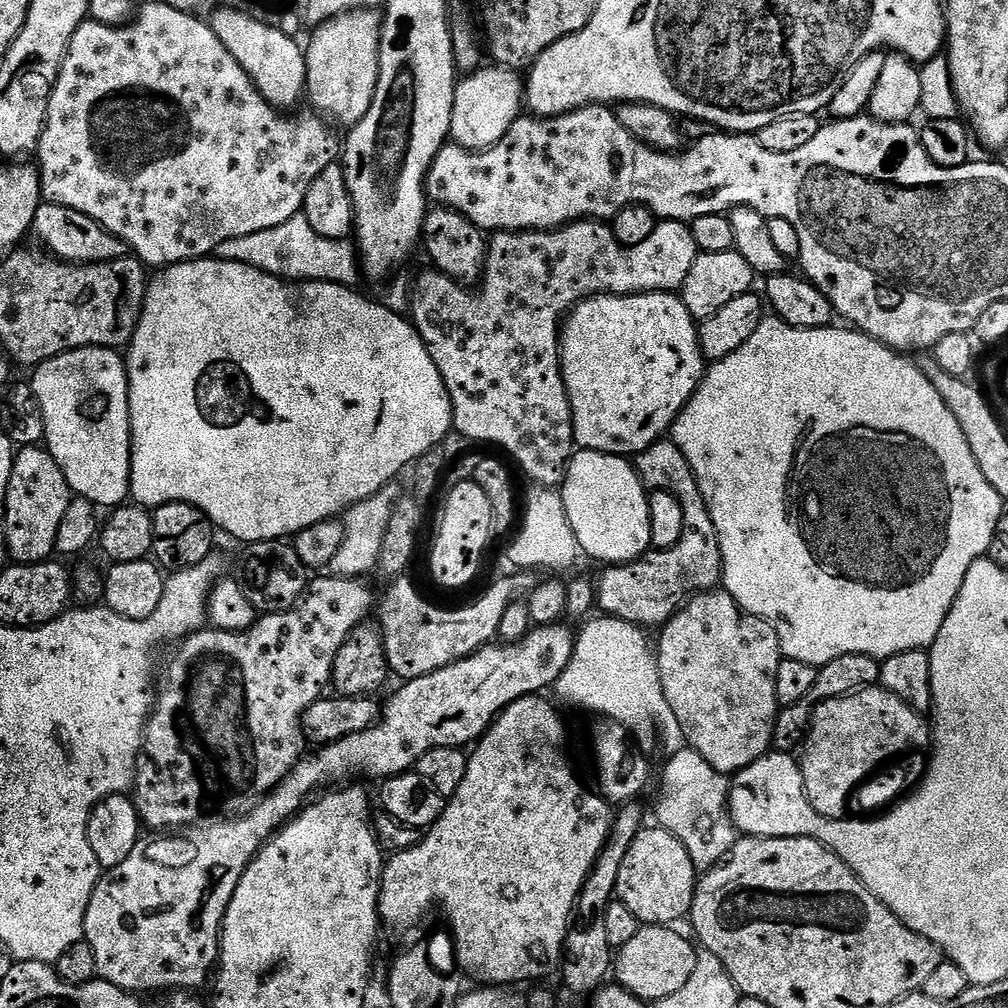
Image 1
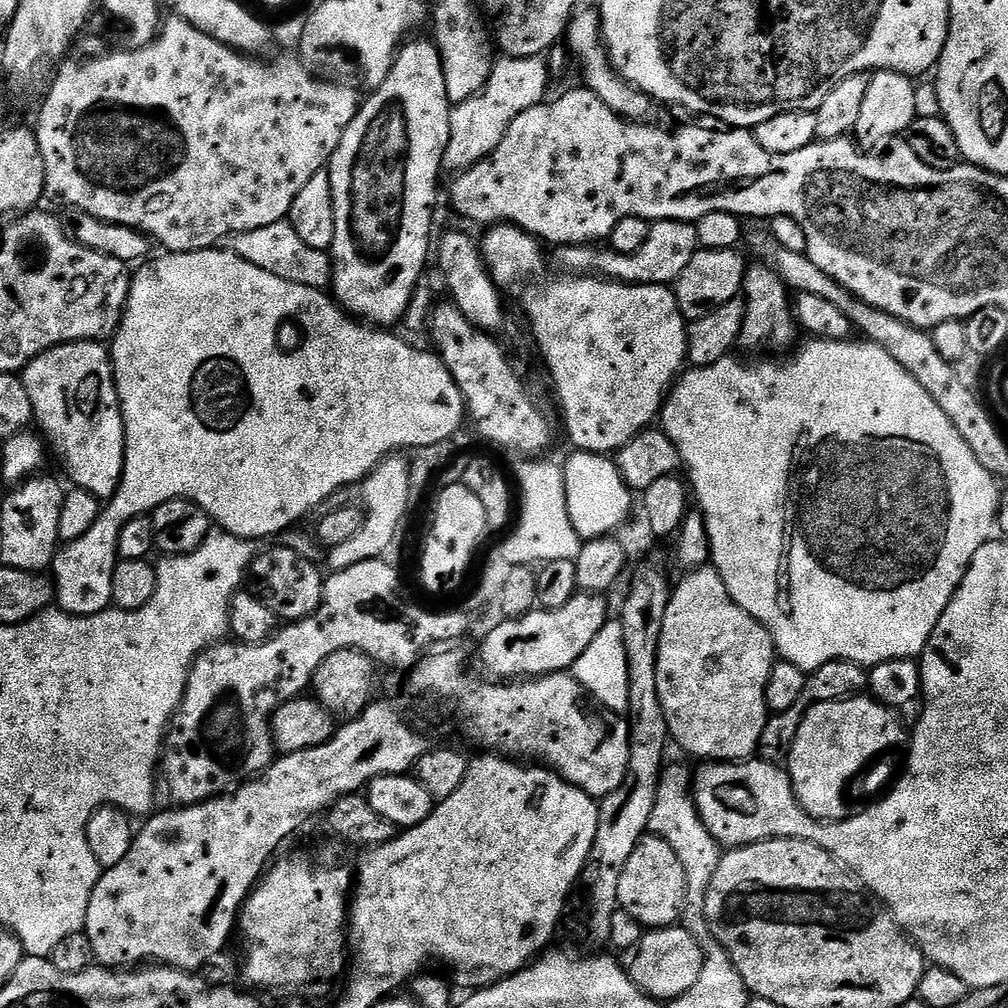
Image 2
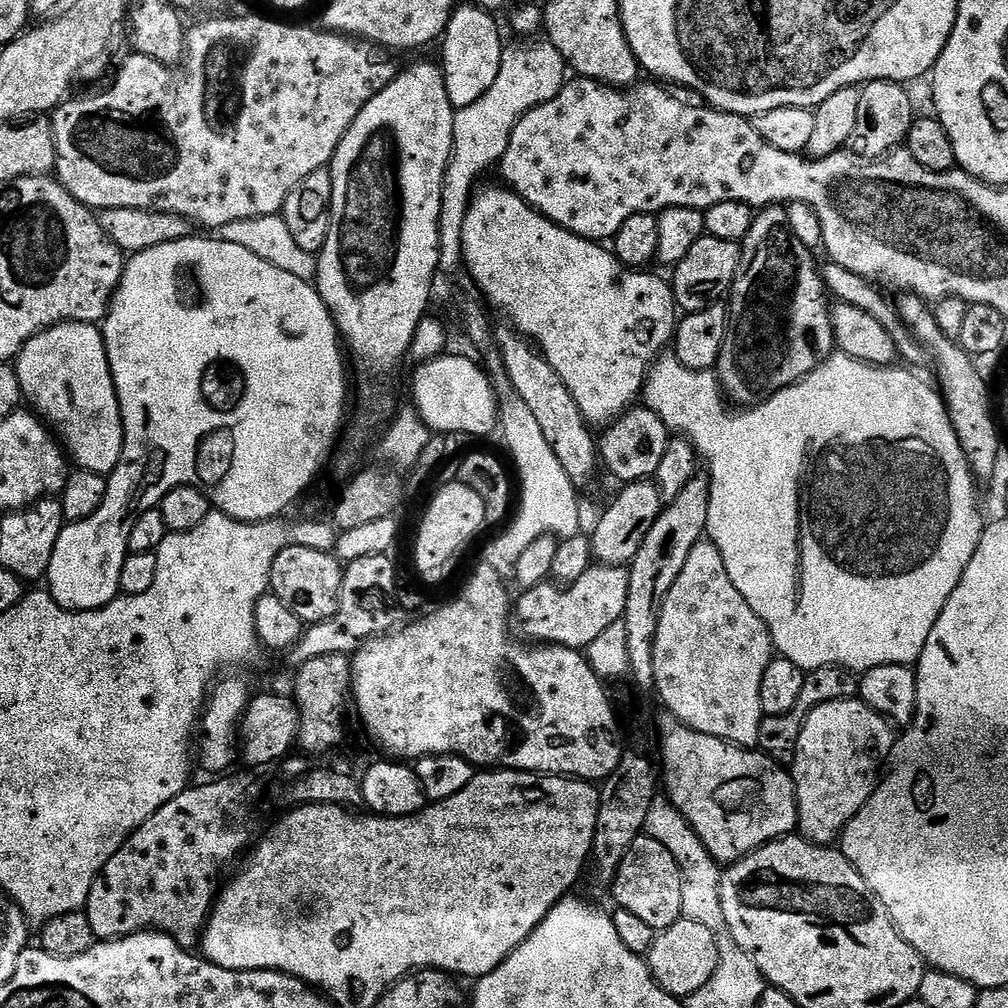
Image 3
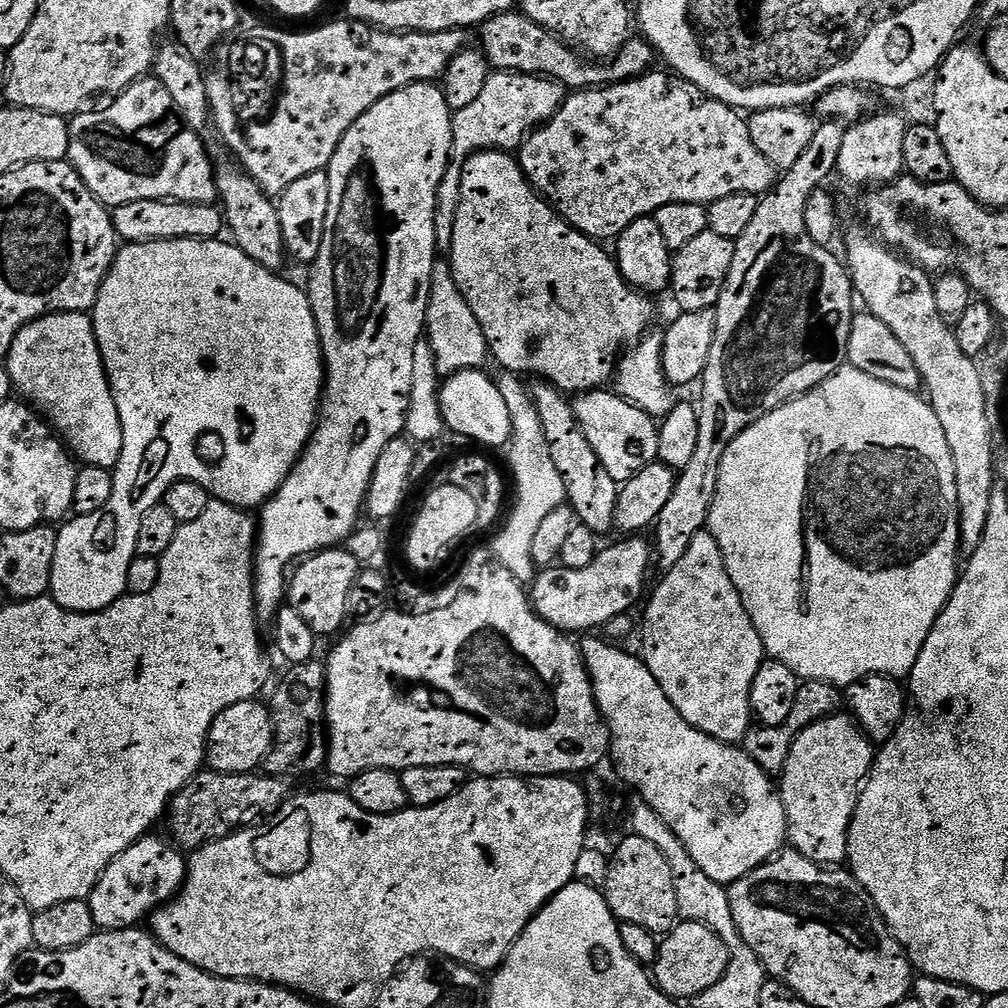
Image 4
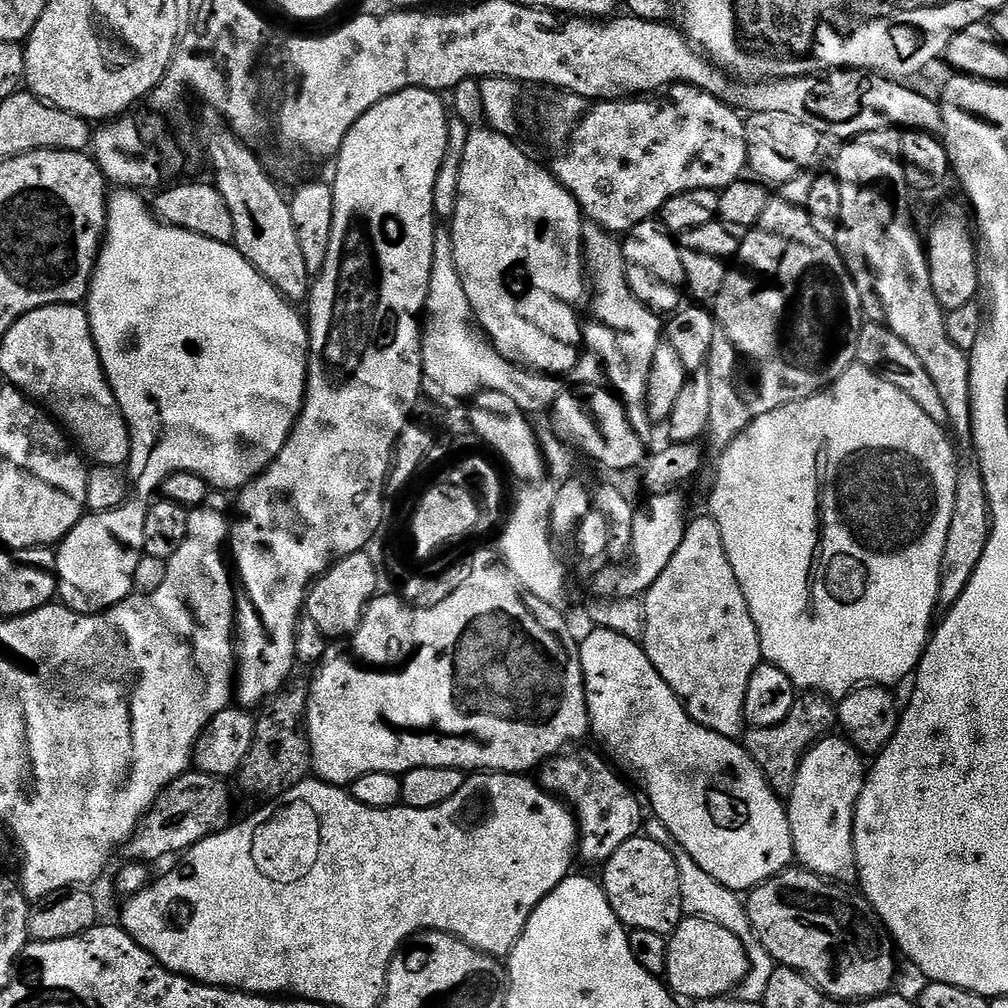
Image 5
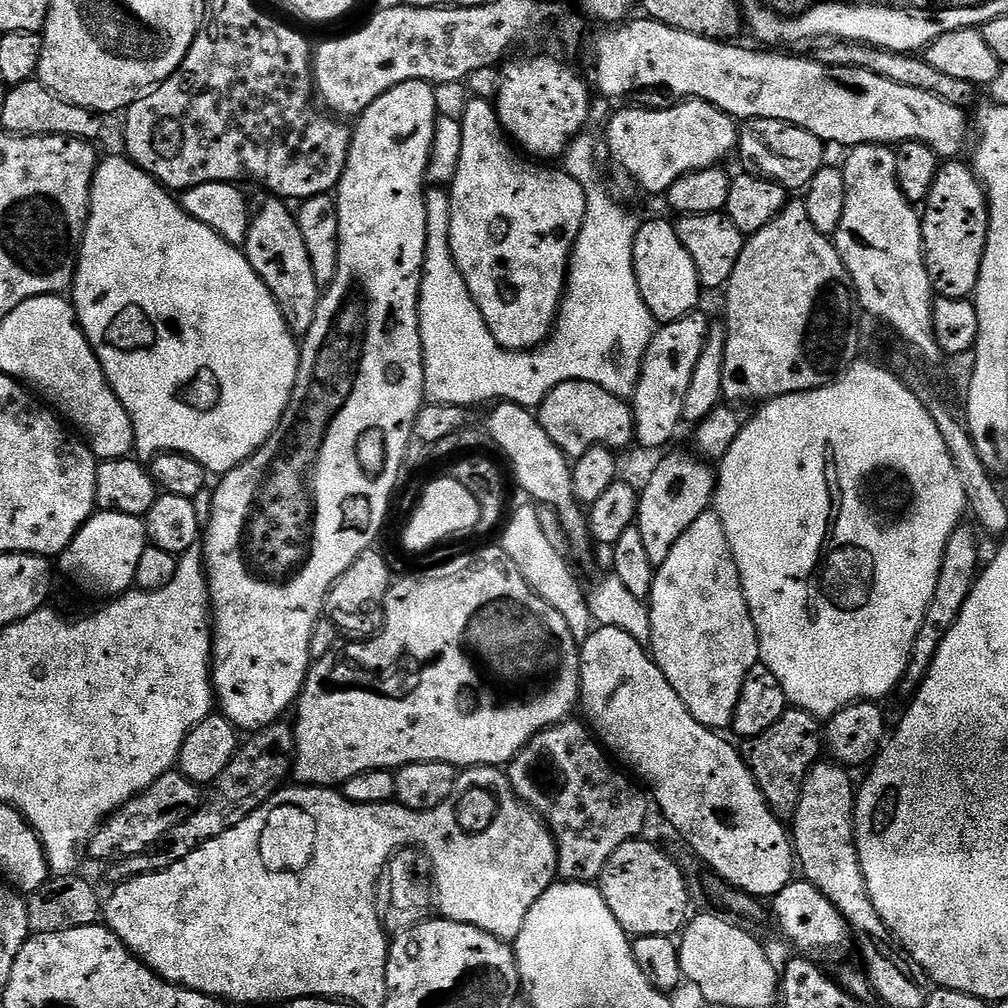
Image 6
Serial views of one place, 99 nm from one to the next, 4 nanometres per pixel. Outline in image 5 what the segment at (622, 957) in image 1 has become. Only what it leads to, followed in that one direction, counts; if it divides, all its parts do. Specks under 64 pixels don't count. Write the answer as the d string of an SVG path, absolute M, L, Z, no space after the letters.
M690 916L680 921L675 932L667 937L668 970L666 984L677 997L696 1002L727 997L735 993L748 976L748 955L744 943L726 926Z

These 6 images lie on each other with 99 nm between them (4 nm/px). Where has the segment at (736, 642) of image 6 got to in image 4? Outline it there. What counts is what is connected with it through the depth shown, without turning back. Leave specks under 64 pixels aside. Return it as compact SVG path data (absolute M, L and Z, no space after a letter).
M705 530L694 534L694 542L686 546L686 554L682 554L676 565L663 575L664 581L657 586L644 612L644 665L650 674L654 674L666 698L670 698L678 714L682 714L690 726L724 744L743 745L748 729L754 724L750 692L766 653L746 606L742 606L742 598L734 582L730 582L724 555L711 532Z

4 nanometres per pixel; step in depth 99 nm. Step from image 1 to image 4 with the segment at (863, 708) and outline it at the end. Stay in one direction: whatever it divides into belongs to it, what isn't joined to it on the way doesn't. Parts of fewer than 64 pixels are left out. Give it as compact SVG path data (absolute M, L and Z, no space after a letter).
M848 714L828 716L825 720L814 722L796 736L790 758L778 780L778 791L788 819L787 843L795 851L801 852L815 864L825 866L840 866L847 861L852 820L856 817L861 791L874 771L877 755L873 741L868 739L863 728Z

